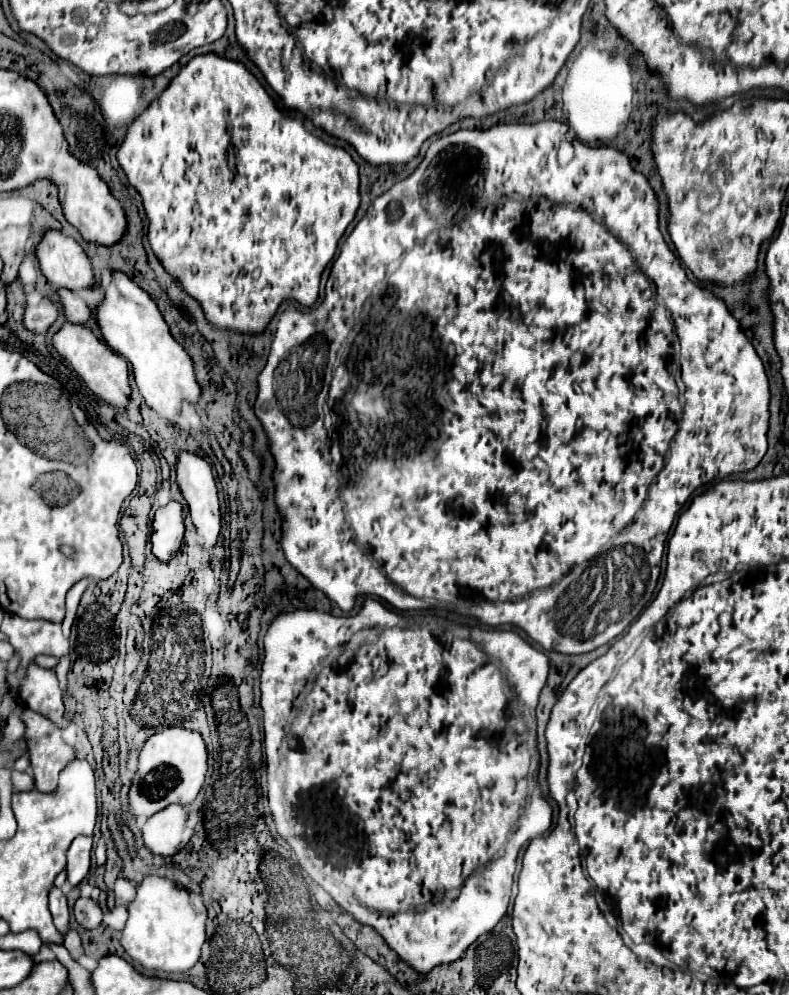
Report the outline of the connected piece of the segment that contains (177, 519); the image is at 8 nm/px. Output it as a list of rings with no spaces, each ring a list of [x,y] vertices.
[[[169,502],[155,512],[153,520],[153,536],[151,536],[151,552],[161,560],[169,562],[183,546],[185,524],[183,524],[183,504]]]

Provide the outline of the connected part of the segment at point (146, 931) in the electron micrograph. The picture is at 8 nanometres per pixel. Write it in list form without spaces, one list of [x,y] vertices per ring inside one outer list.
[[[147,874],[137,886],[137,896],[129,904],[129,918],[121,932],[121,946],[125,952],[149,970],[187,972],[201,958],[201,946],[207,940],[205,932],[207,908],[199,892],[177,886],[173,880]]]

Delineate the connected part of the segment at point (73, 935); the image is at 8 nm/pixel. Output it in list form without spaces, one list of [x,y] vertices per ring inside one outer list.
[[[71,927],[65,936],[64,946],[67,950],[69,950],[75,961],[77,961],[84,954],[83,947],[81,947],[81,939],[77,932]]]

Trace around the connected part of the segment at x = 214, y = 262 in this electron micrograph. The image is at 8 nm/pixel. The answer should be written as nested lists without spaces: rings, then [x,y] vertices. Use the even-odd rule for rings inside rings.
[[[203,54],[195,56],[167,86],[167,90],[161,94],[159,100],[155,100],[139,118],[129,126],[129,132],[117,152],[119,164],[125,170],[131,186],[139,190],[143,196],[143,206],[149,216],[149,244],[165,270],[177,278],[183,288],[201,302],[205,308],[205,316],[211,324],[219,328],[239,330],[239,332],[261,332],[267,322],[277,312],[279,304],[283,300],[297,300],[303,306],[311,306],[319,296],[319,280],[325,266],[335,256],[337,244],[347,230],[347,226],[353,222],[357,208],[359,208],[359,166],[353,162],[353,158],[315,134],[307,132],[305,126],[297,120],[289,120],[281,114],[281,110],[275,106],[271,96],[265,92],[265,88],[257,82],[257,78],[241,64],[227,58],[221,58],[217,54]]]

